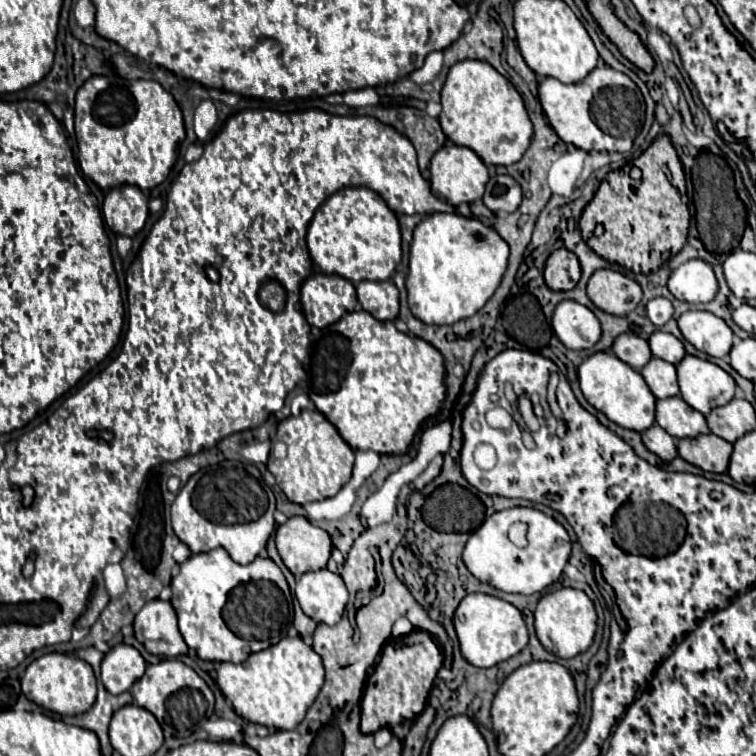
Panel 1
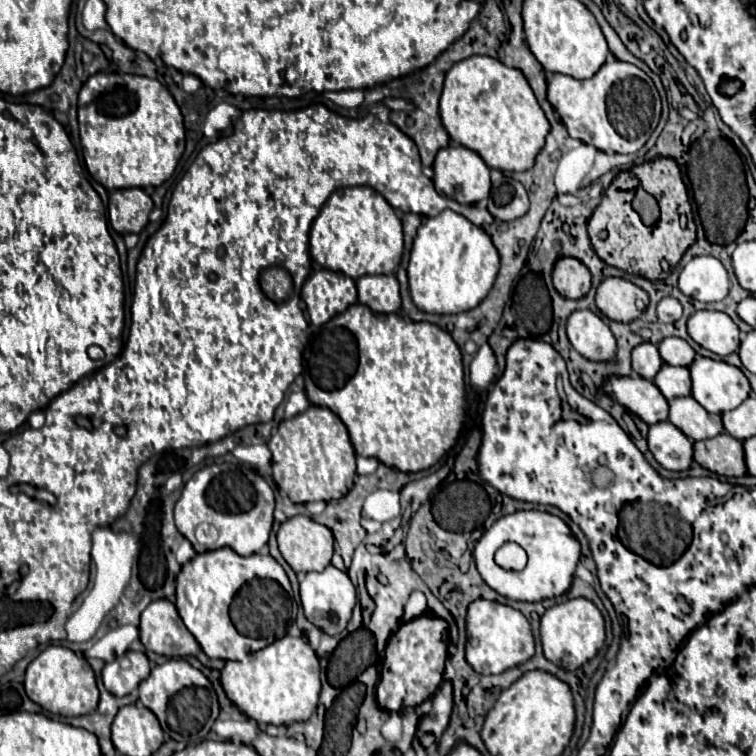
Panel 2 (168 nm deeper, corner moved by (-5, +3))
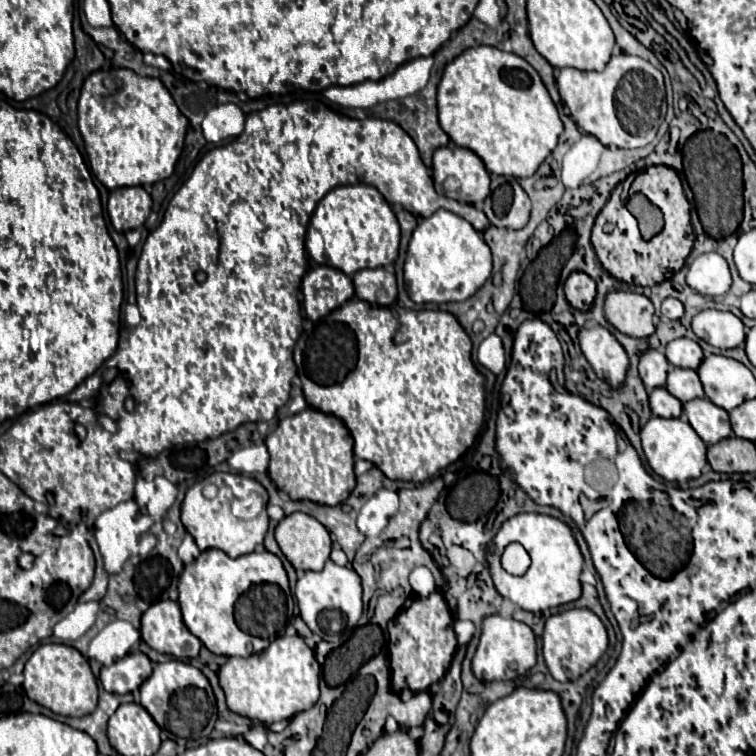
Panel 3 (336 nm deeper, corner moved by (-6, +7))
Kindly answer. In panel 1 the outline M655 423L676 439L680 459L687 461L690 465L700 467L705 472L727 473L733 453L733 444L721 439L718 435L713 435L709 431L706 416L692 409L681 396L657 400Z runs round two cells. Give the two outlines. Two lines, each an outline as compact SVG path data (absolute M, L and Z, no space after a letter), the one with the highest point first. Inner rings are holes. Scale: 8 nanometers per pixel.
M681 396L657 400L655 423L676 441L711 433L706 416L692 409Z
M707 433L693 439L677 441L678 456L690 465L710 473L727 473L733 444L718 435Z

